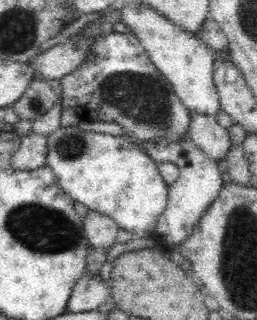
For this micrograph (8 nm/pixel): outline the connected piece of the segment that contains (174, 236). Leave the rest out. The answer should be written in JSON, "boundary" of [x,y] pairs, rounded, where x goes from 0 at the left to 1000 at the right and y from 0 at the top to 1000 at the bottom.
{"boundary":[[[335,381],[315,391],[315,400],[370,416],[405,416],[409,422],[471,425],[525,447],[611,516],[658,506],[696,525],[696,553],[654,584],[650,641],[611,684],[603,725],[650,763],[681,769],[712,763],[712,753],[728,747],[728,734],[743,734],[759,697],[782,684],[790,659],[829,634],[829,622],[837,622],[852,591],[860,591],[860,578],[868,578],[844,503],[821,497],[794,472],[782,472],[782,463],[767,459],[732,422],[696,428],[696,434],[603,428],[599,434],[572,434],[572,441],[545,441],[529,428],[486,416],[482,403],[447,381]]]}

